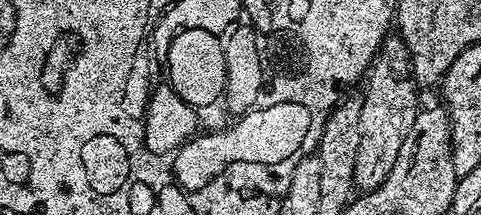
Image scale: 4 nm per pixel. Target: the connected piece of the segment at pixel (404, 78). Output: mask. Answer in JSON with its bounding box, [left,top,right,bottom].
[355,35,420,189]

